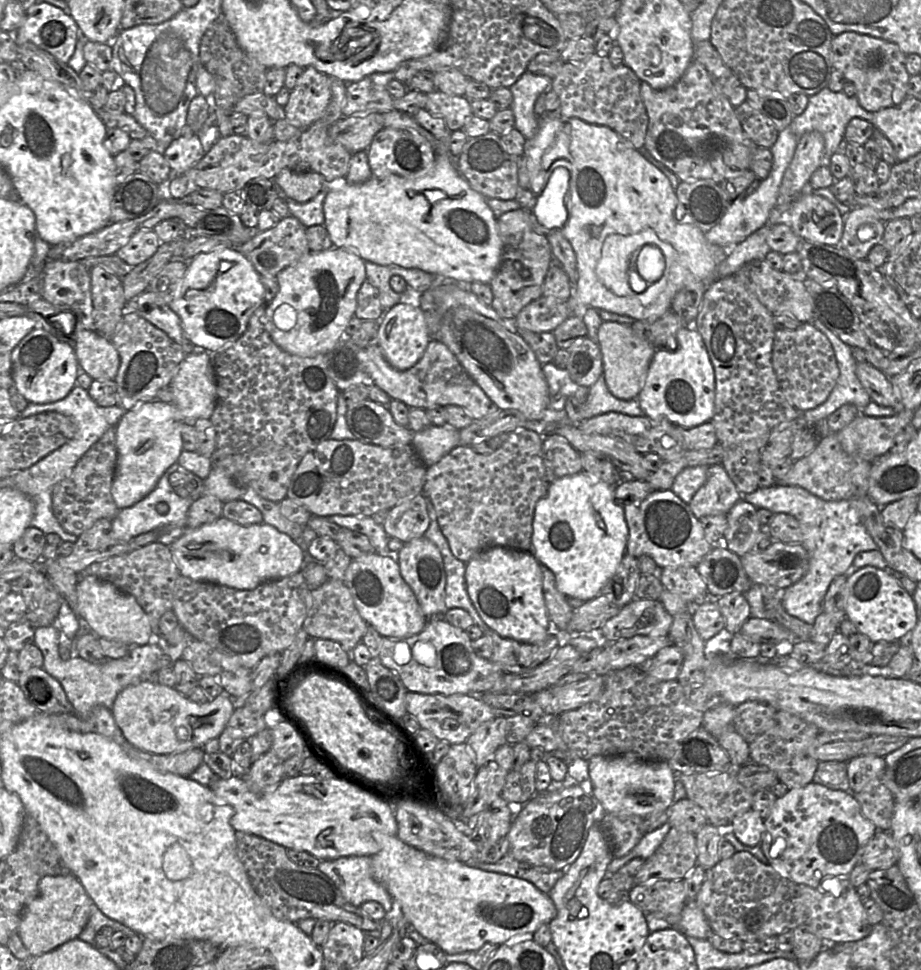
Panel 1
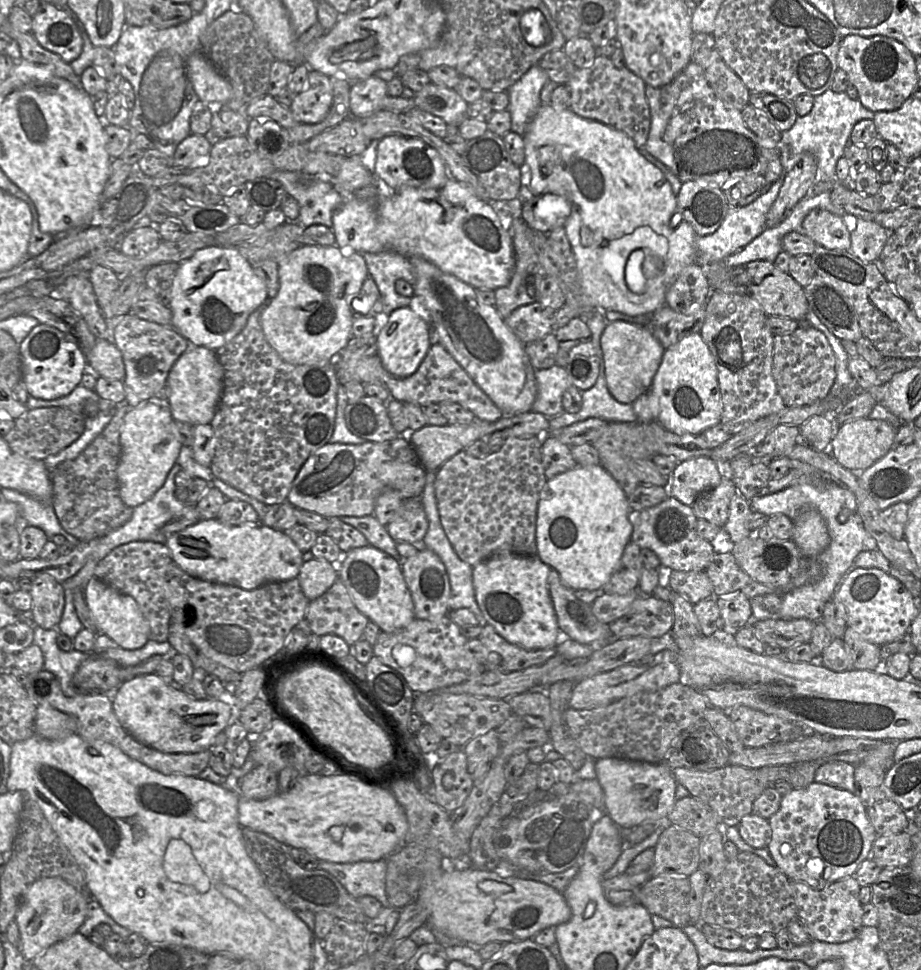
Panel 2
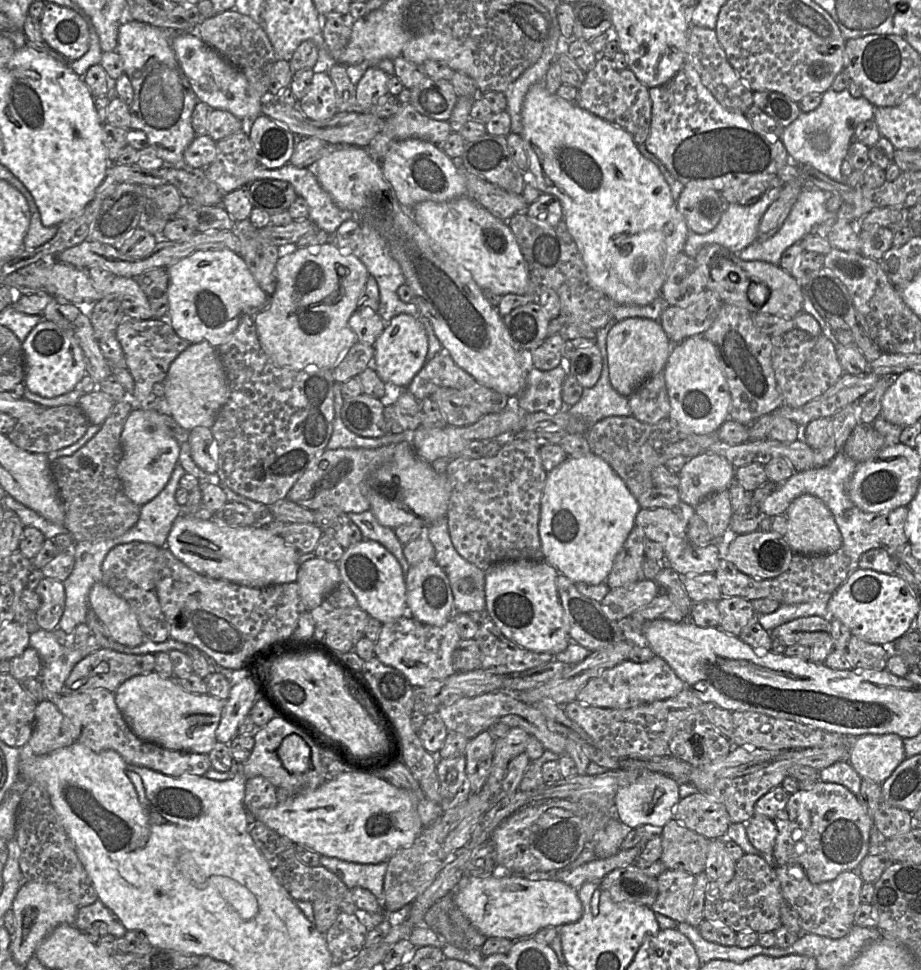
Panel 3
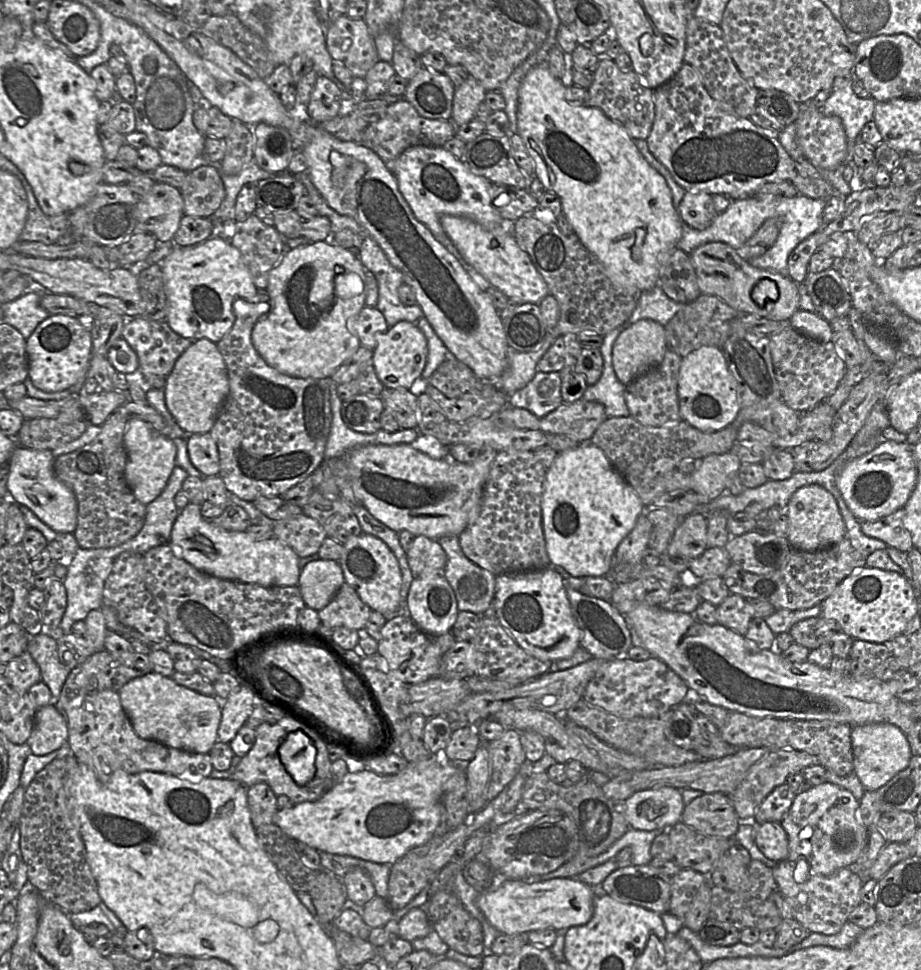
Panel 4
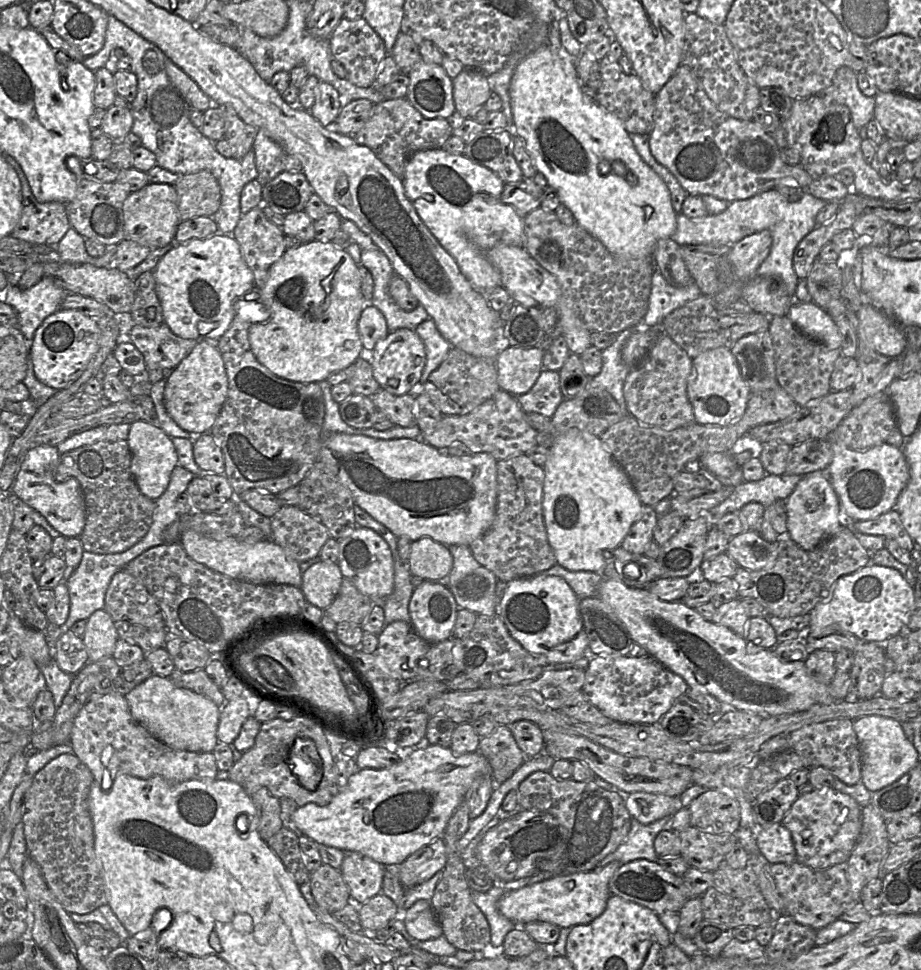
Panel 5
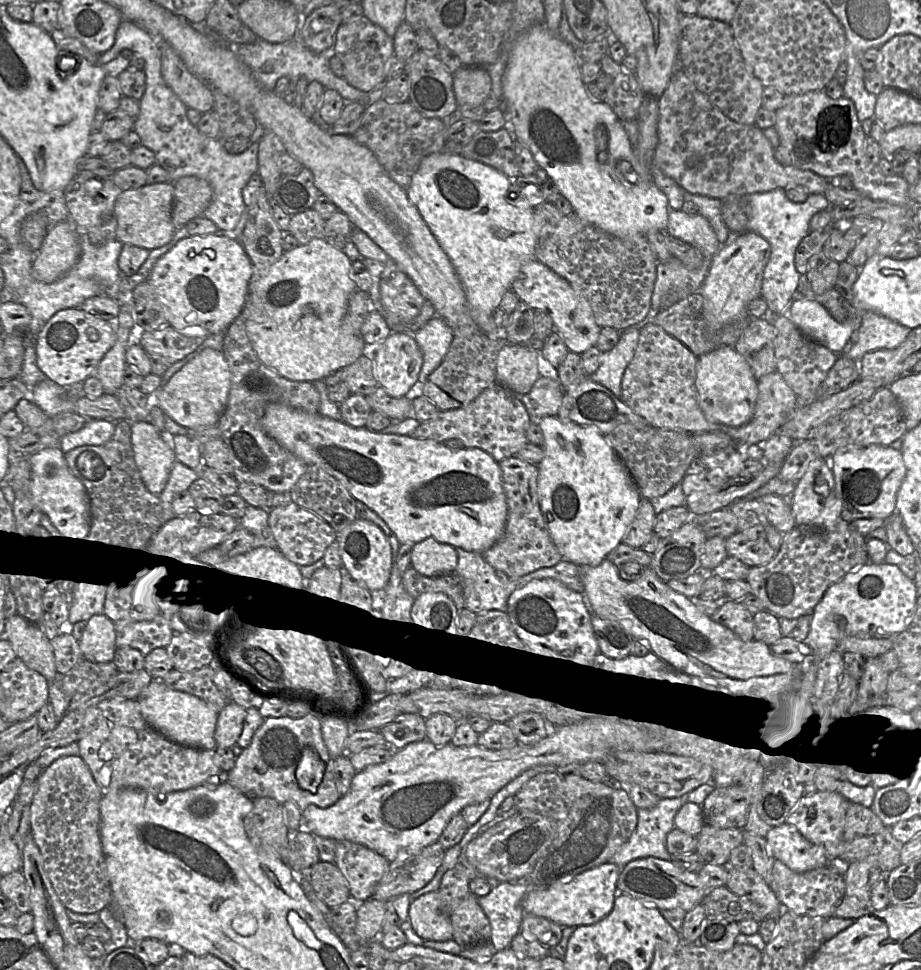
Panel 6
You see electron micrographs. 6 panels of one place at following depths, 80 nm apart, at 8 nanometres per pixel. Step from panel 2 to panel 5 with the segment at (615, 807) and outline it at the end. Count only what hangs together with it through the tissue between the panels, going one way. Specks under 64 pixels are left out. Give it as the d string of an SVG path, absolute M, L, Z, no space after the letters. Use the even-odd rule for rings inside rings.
M636 791L626 795L626 807L632 818L647 825L672 817L683 805L680 797Z

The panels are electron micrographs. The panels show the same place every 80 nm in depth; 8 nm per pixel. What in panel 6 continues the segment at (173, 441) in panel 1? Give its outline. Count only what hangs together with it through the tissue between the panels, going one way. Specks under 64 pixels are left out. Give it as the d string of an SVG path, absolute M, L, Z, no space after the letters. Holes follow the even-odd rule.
M149 422L131 424L134 458L142 481L150 493L159 496L176 461L172 439L167 442Z

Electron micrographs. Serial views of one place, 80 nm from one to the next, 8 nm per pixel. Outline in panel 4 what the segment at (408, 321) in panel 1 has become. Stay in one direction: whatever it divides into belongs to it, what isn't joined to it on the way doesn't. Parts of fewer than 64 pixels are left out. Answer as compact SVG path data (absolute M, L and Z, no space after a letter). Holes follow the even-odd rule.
M400 321L378 337L377 346L373 350L372 365L385 390L415 389L420 385L427 355L426 337L416 323Z

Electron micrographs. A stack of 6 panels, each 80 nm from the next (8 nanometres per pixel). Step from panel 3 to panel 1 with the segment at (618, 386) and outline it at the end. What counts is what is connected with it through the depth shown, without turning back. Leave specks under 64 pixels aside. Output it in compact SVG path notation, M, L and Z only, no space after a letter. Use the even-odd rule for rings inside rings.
M603 321L598 330L598 343L603 356L605 381L609 391L618 399L637 399L641 392L656 349L640 338L630 325Z

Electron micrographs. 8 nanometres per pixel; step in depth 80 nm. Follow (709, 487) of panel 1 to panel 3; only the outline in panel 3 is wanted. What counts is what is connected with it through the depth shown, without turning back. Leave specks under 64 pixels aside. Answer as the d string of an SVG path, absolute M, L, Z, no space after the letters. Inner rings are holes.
M725 489L704 499L695 507L695 514L706 522L714 541L720 539L730 528L733 515L729 490Z

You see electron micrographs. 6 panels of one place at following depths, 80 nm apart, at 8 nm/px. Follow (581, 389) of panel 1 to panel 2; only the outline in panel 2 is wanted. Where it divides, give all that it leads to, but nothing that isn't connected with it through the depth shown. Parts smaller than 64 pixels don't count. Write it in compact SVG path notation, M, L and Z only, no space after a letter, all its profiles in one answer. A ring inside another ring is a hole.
M553 365L547 369L535 371L537 396L532 405L533 412L539 412L548 418L563 411L563 393L573 385L567 369Z

